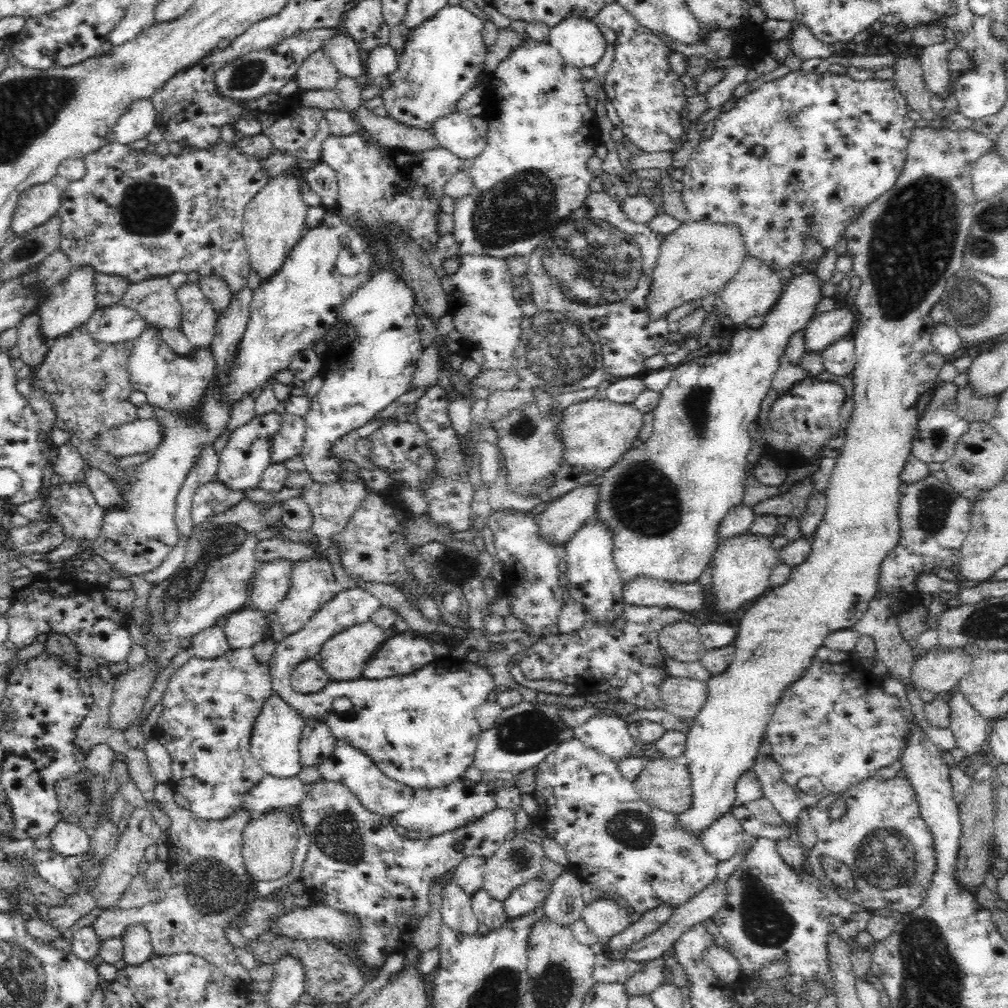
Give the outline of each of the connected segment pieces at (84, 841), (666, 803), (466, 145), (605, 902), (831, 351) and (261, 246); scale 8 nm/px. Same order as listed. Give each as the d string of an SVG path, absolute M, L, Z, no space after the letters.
M64 820L48 834L53 849L62 856L78 856L90 849L90 835L87 829Z
M682 756L649 760L633 783L640 800L675 815L688 810L693 801L690 773Z
M454 112L438 121L433 126L435 138L441 148L450 150L461 159L473 159L482 153L486 140L480 137L472 126L466 112Z
M604 896L587 904L581 919L602 944L632 923L622 902Z
M852 338L838 339L821 352L825 370L834 376L848 376L855 367L855 344Z
M278 175L272 178L271 182L262 188L248 204L243 214L242 237L245 241L245 248L251 264L251 270L260 276L262 283L274 276L283 262L288 258L294 246L303 238L306 231L306 217L308 205L301 197L300 181L294 176Z

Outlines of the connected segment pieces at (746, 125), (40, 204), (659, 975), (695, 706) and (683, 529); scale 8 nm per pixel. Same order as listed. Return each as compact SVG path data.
M802 69L787 70L781 78L764 82L758 89L746 92L743 98L738 99L734 108L721 113L715 119L712 136L708 140L700 141L694 148L689 162L683 167L684 176L681 181L684 185L681 193L690 219L696 222L736 225L743 237L749 256L760 259L775 271L805 264L803 252L807 239L814 239L814 243L820 243L825 250L832 249L842 238L845 238L846 226L857 218L870 202L874 202L878 196L882 196L887 190L893 188L906 165L907 147L915 128L915 122L907 116L909 110L905 96L893 78L888 80L873 78L860 81L847 74L830 73L829 70L822 74L806 73Z
M51 182L32 186L21 194L10 228L15 236L24 236L28 230L42 226L56 215L61 204L61 190Z
M662 957L648 960L642 965L644 968L636 971L636 974L625 982L626 994L629 997L642 994L648 996L664 983L664 959Z
M668 676L659 685L662 709L692 724L706 702L707 682Z
M805 270L801 275L794 275L789 281L784 283L784 290L778 298L778 302L774 304L774 308L766 314L764 324L760 328L738 327L730 340L730 348L724 352L710 352L701 357L692 358L688 363L681 363L675 369L672 369L673 375L664 390L660 391L660 399L657 407L653 410L653 431L652 435L642 442L638 442L632 448L626 450L622 454L622 458L605 470L598 481L598 504L596 504L596 517L600 521L608 525L608 529L612 531L612 556L614 564L619 570L620 579L623 584L630 583L636 578L654 578L657 580L672 582L672 583L688 583L696 582L700 578L700 574L706 570L706 566L712 563L712 557L715 550L718 548L718 530L721 522L724 520L726 513L742 503L742 499L746 488L746 456L752 448L752 440L748 435L748 426L755 420L758 420L758 412L760 412L760 404L766 397L769 390L772 388L772 379L774 373L779 369L778 365L781 361L781 356L784 355L785 347L790 340L790 336L794 332L804 331L808 323L816 316L814 309L816 304L824 297L820 293L822 280L818 278L815 270Z

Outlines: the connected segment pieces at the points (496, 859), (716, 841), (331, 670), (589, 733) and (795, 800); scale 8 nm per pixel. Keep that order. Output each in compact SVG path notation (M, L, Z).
M514 838L500 844L500 848L487 858L484 866L483 889L496 900L503 902L525 882L542 875L542 865L545 859L541 844L527 839Z
M728 813L712 822L710 828L702 830L699 837L706 852L721 863L744 850L749 834L740 820Z
M371 621L342 630L339 634L328 638L319 651L322 656L322 660L320 660L321 668L327 672L332 681L349 681L360 678L362 670L370 662L369 658L377 654L378 648L385 644L384 634L386 634L384 629Z
M614 715L594 716L573 730L574 738L600 754L621 760L630 754L636 744L627 726L628 722Z
M758 755L751 770L760 779L763 797L770 800L787 825L794 827L804 806L796 794L796 789L783 779L778 763L771 755Z

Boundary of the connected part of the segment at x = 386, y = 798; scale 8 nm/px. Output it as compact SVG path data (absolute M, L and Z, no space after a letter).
M337 741L330 757L322 759L318 766L321 778L330 782L340 782L353 792L360 802L374 814L378 814L394 826L404 826L406 830L417 830L424 837L438 836L452 832L476 822L484 814L496 808L496 785L493 781L472 782L465 777L457 778L448 786L433 789L413 789L401 782L393 781L382 773L374 761L354 746Z

